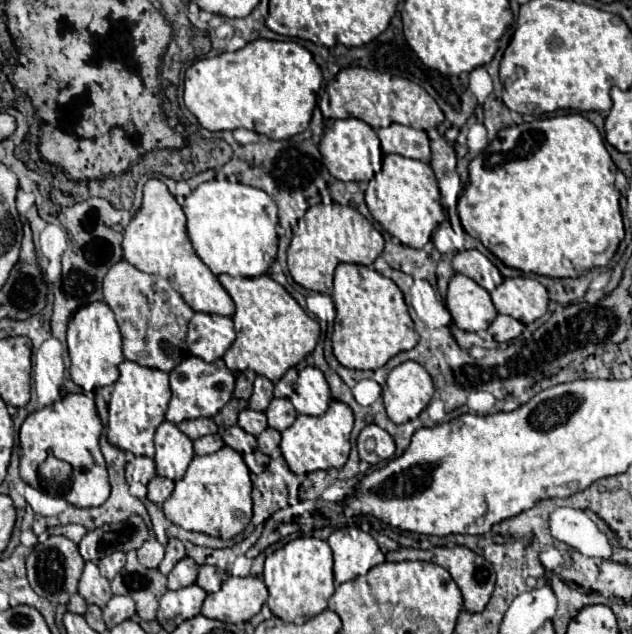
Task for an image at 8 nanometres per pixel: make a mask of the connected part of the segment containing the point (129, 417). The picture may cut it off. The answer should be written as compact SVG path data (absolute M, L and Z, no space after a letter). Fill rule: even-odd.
M134 361L120 363L120 379L114 383L112 399L108 403L110 423L108 423L108 441L134 455L154 457L154 431L166 419L166 409L170 401L168 373L160 369L142 367Z

